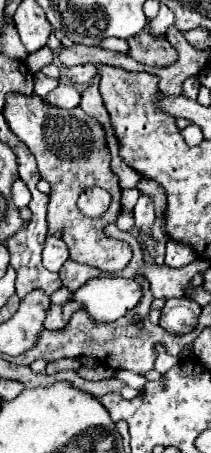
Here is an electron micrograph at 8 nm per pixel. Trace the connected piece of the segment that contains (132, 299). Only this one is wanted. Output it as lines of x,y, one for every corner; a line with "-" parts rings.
110,276
86,282
74,292
74,300
82,302
96,322
114,322
130,312
140,302
142,294
142,286
136,280

